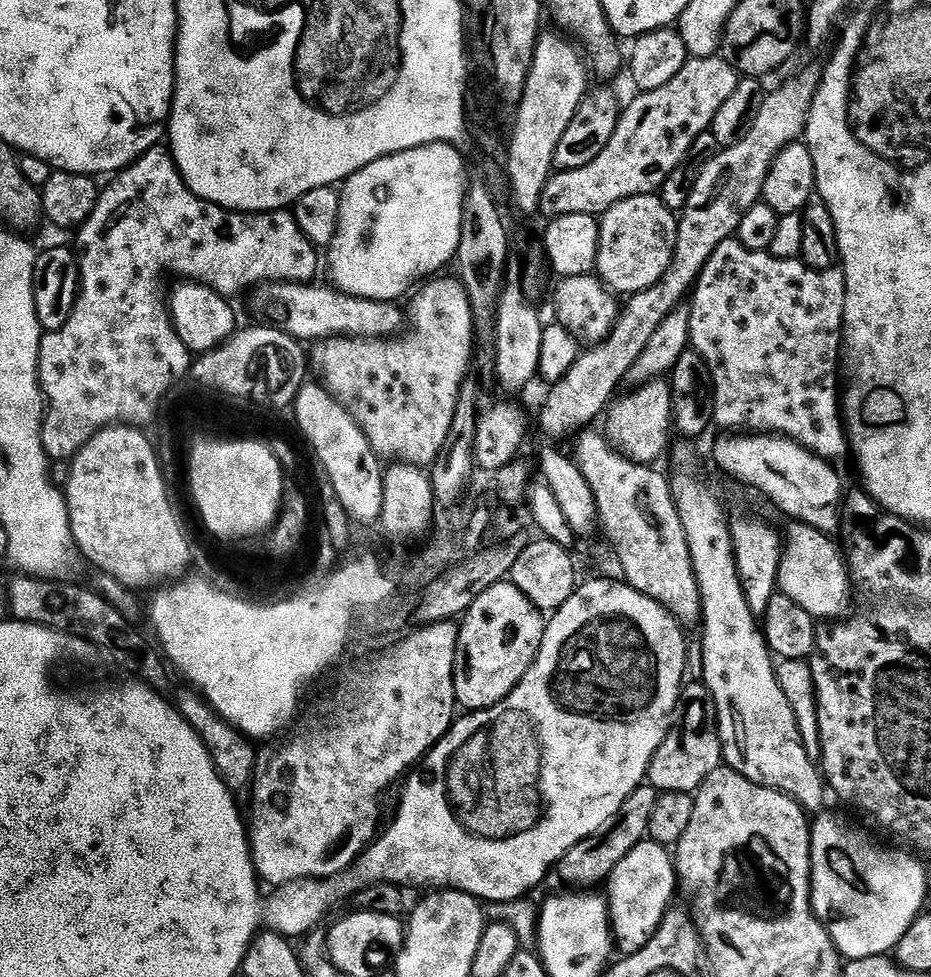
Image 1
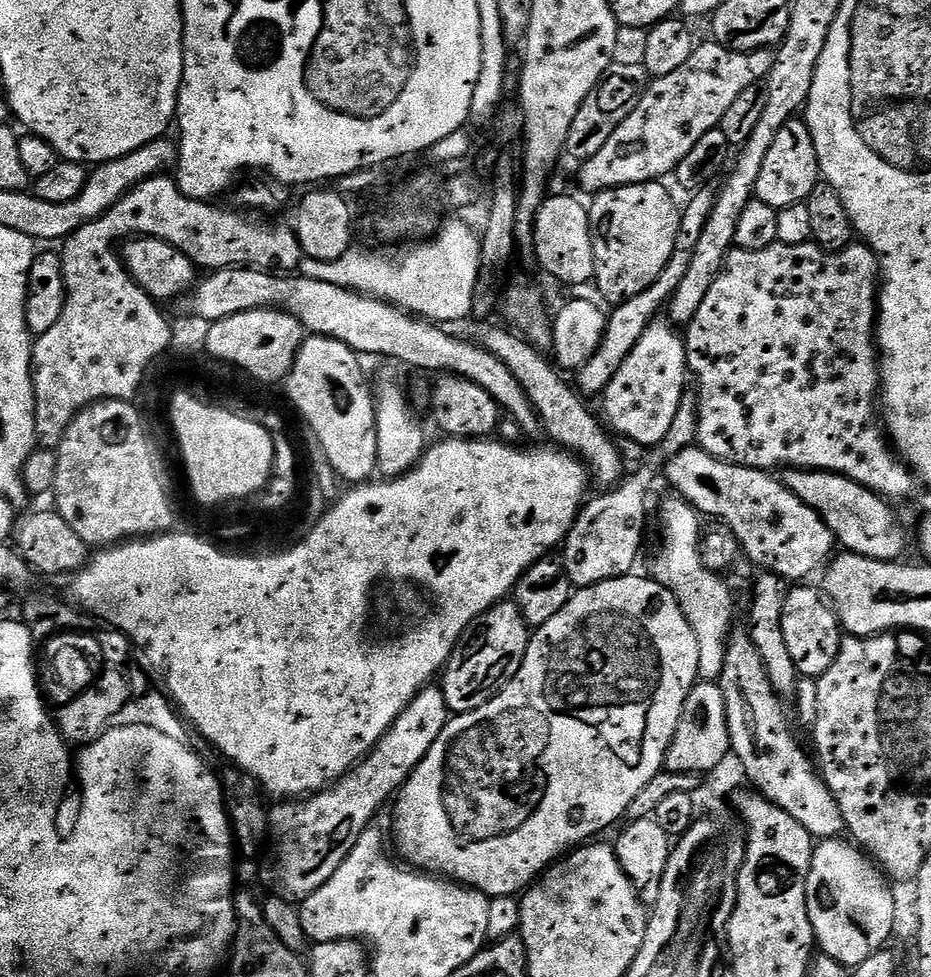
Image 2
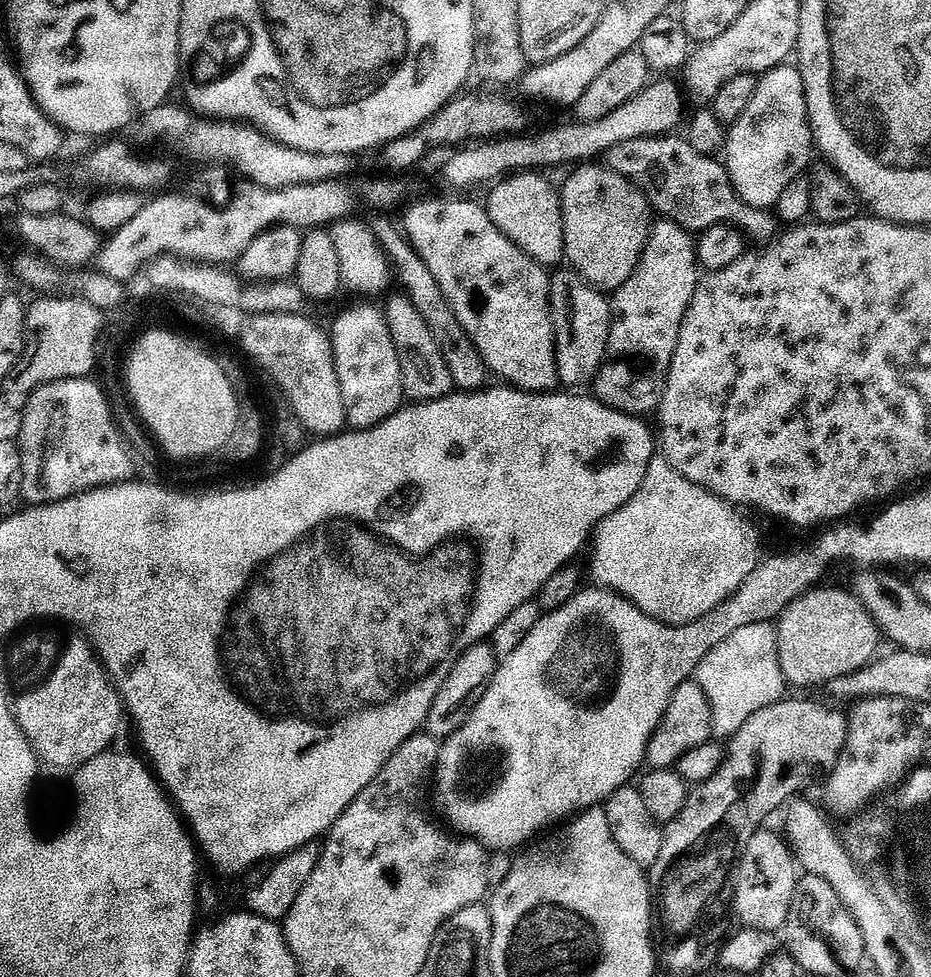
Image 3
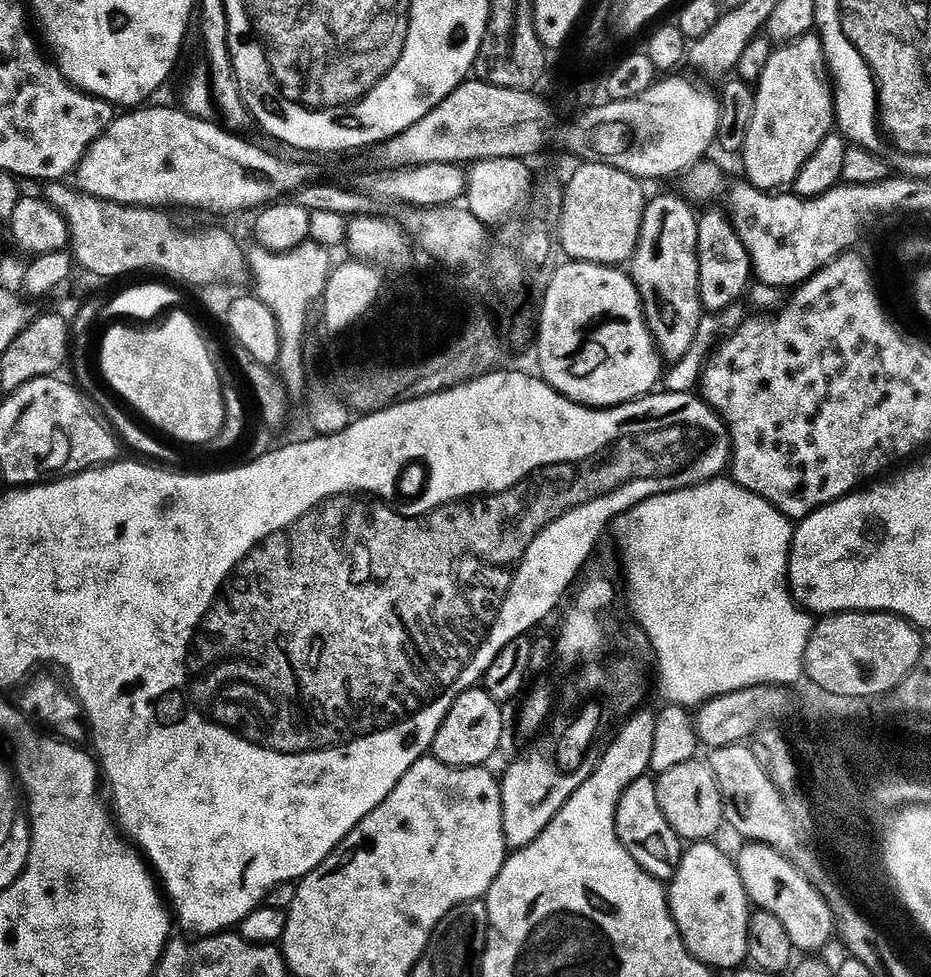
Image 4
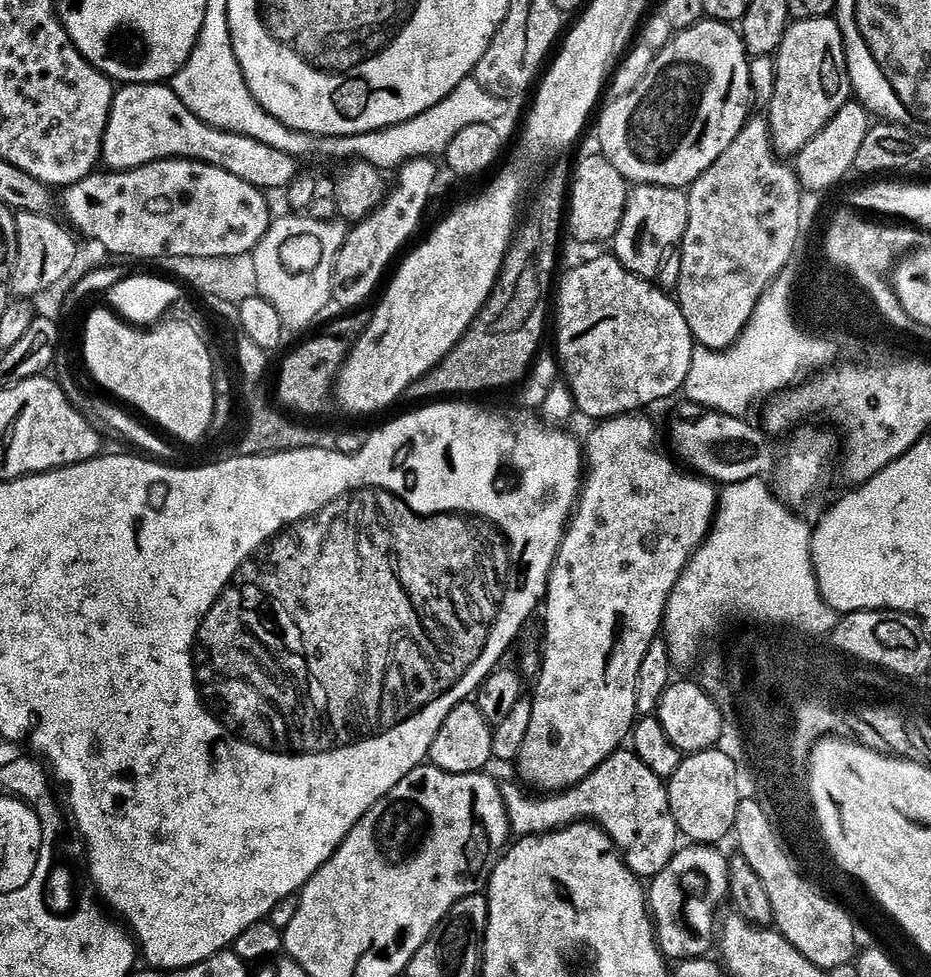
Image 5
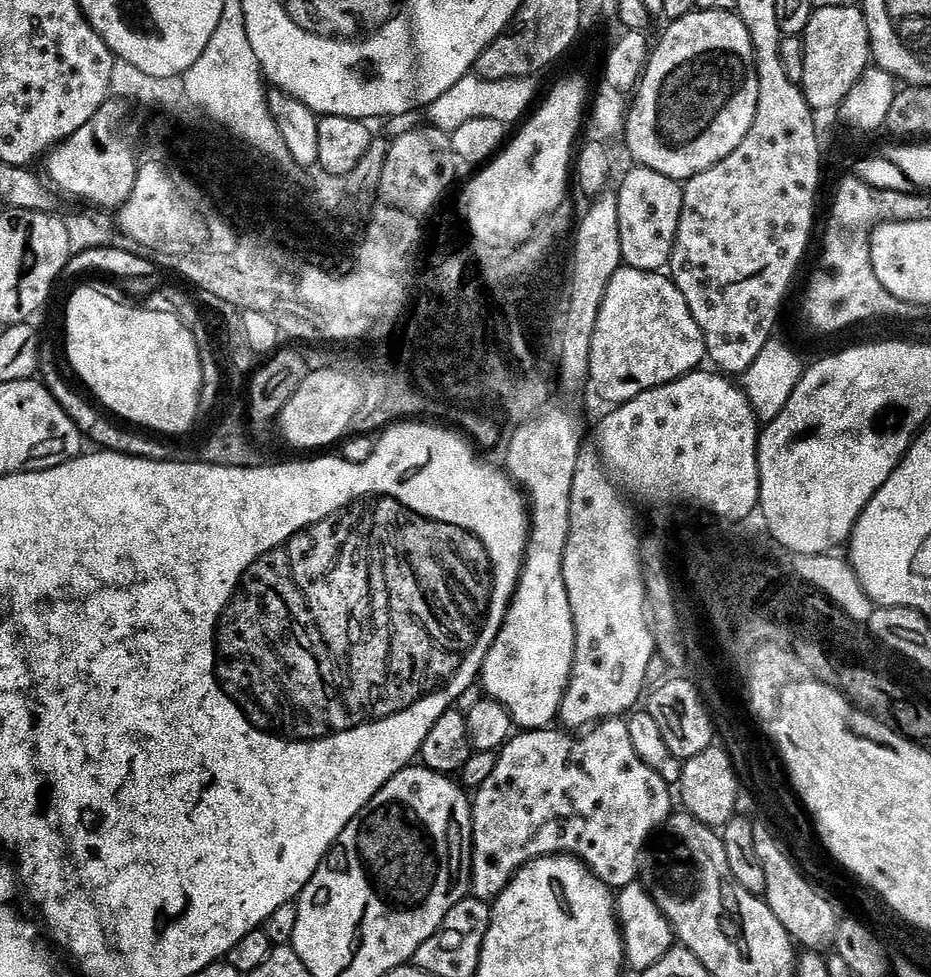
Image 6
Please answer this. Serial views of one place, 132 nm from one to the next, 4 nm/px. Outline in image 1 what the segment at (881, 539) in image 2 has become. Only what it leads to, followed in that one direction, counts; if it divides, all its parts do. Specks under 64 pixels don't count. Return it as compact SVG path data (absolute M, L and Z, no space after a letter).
M724 434L720 441L712 448L712 456L716 464L728 476L757 488L766 499L780 512L785 512L792 522L809 524L820 532L835 533L842 519L840 512L840 476L833 465L822 456L815 456L813 452L797 444L795 440L779 434Z

